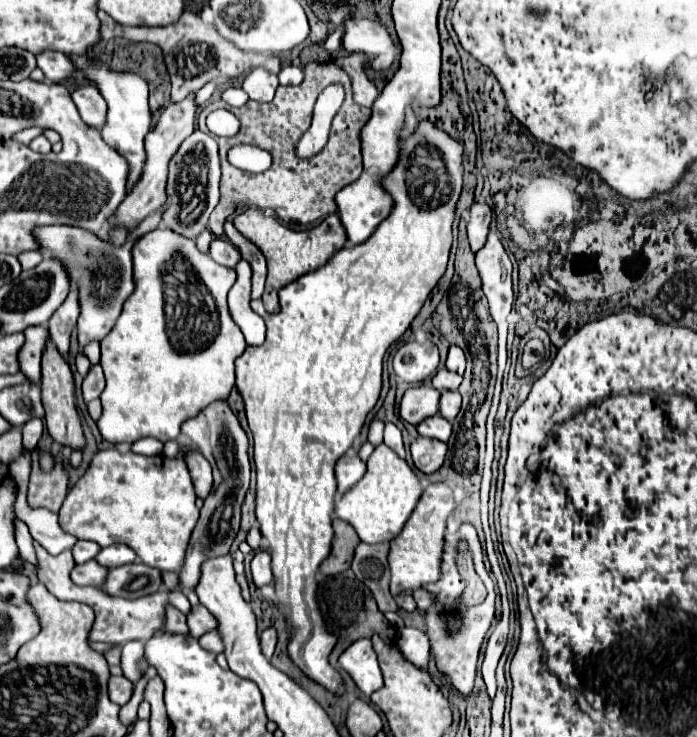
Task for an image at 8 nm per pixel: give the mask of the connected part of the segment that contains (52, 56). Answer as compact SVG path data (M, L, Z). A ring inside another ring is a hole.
M42 52L36 56L38 68L44 72L48 82L56 84L66 84L70 76L76 72L76 64L70 56L60 54L60 52Z

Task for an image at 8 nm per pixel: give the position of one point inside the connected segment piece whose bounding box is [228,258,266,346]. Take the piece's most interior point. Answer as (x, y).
(239, 298)

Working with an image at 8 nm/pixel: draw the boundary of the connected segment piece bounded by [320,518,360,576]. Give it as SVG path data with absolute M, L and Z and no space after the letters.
M338 518L334 520L334 532L336 532L336 536L334 536L332 552L320 566L320 572L324 576L334 576L334 574L340 574L340 572L348 570L350 564L352 564L354 550L360 544L360 538L356 536L356 530L344 520L338 520Z

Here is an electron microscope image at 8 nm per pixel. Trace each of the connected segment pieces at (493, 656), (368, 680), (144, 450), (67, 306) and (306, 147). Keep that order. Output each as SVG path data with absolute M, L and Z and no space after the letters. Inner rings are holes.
M508 616L494 624L492 632L490 632L490 638L488 638L488 644L486 644L486 652L484 652L484 662L482 662L482 676L486 680L486 684L490 688L494 688L494 670L496 670L496 664L498 664L498 658L506 646L506 636L508 636Z
M368 638L356 640L340 656L340 666L354 678L354 682L366 696L370 696L372 692L376 692L384 686L384 676L380 672L376 652Z
M152 437L141 438L135 441L131 449L133 452L145 456L155 456L161 454L164 444Z
M74 286L64 300L64 304L54 312L54 316L48 322L48 332L52 336L52 342L60 350L62 356L68 356L70 352L70 336L76 328L76 320L80 316L80 300L78 300L78 286Z
M310 126L308 132L296 142L296 148L294 148L296 156L302 160L308 160L318 152L322 152L324 146L328 144L328 132L330 132L330 126Z

